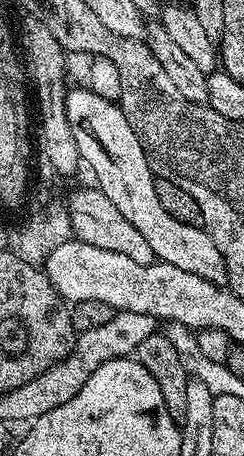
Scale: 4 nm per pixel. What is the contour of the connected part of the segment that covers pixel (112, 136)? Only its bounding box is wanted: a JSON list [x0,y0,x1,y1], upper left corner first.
[65,87,227,286]

